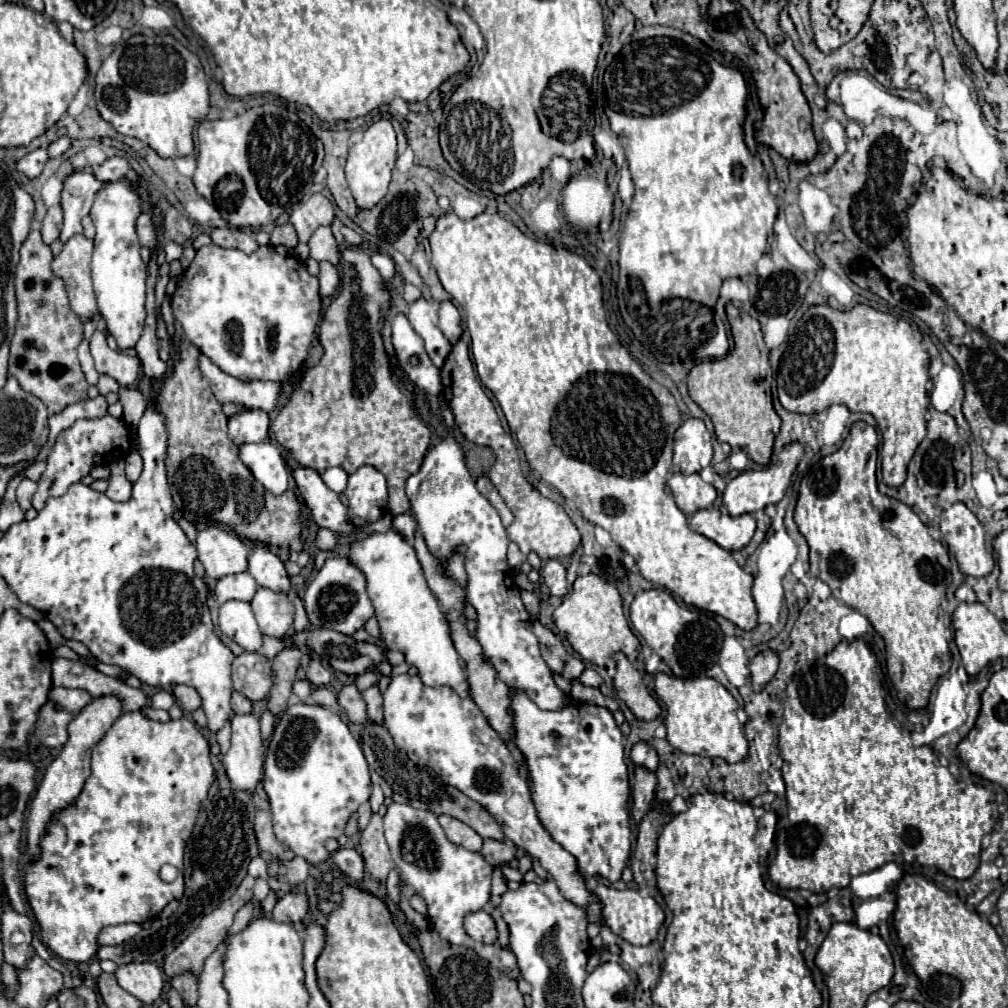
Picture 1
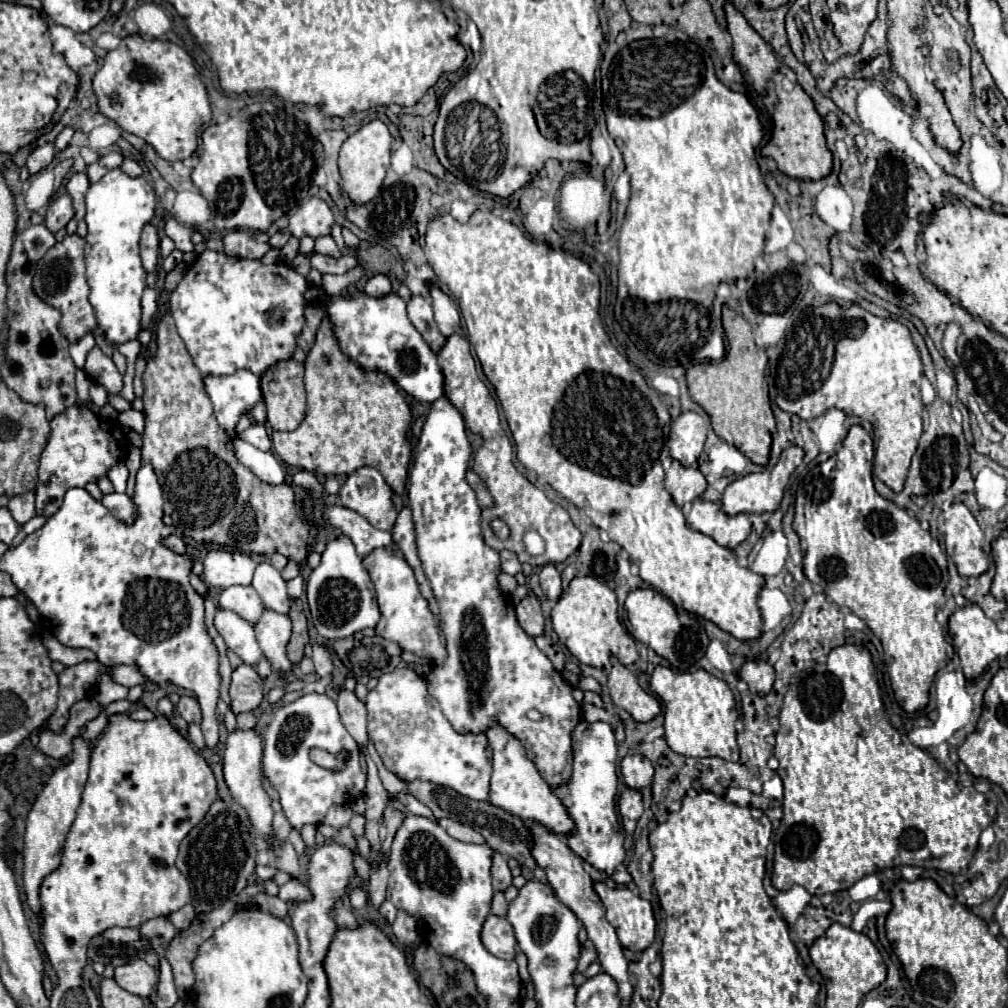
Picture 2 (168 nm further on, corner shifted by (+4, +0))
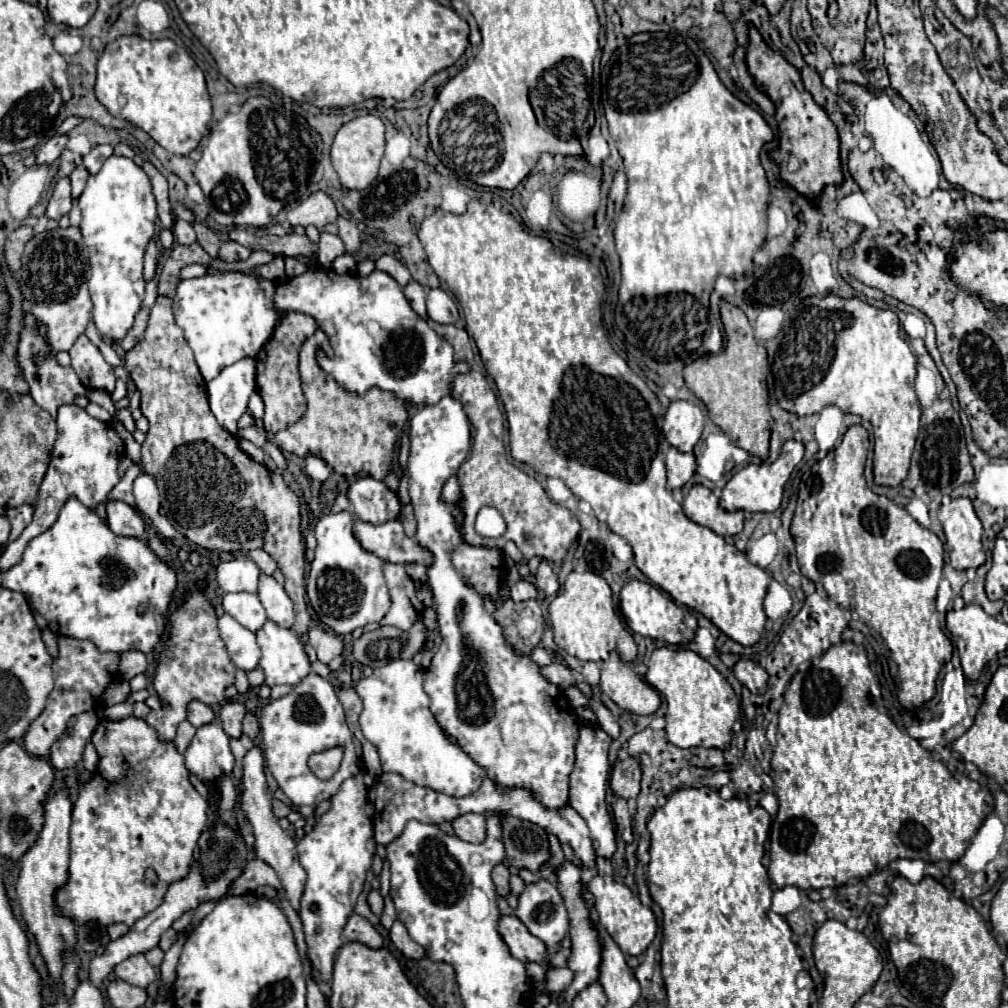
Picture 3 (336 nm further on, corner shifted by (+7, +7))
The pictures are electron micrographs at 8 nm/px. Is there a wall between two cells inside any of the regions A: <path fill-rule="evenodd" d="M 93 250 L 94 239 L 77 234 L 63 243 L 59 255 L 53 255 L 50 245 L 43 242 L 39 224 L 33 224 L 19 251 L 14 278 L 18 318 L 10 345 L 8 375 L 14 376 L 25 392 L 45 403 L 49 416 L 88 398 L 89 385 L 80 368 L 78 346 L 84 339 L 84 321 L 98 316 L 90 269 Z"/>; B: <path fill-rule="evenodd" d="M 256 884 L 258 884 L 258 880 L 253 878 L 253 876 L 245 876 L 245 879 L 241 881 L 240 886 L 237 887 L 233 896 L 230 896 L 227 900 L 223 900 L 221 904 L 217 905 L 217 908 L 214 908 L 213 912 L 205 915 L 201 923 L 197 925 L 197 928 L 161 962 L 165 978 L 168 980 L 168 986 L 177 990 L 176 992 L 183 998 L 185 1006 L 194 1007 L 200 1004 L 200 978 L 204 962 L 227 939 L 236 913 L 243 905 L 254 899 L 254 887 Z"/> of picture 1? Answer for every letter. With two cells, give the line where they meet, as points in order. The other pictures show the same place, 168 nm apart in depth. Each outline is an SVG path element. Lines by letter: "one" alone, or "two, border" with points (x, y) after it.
A: two, border (54, 255), (51, 260), (51, 270), (64, 284), (70, 309), (84, 320)
B: two, border (199, 978), (193, 973), (185, 972), (175, 975), (168, 980)

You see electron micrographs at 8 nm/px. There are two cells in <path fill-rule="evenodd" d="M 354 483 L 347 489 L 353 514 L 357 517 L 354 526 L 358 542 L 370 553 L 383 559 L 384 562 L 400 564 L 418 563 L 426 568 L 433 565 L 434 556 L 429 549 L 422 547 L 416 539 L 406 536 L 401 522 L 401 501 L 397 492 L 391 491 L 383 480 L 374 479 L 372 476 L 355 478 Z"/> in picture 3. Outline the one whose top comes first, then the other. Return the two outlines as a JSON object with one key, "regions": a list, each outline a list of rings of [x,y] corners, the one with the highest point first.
{"regions":[[[[361,476],[355,478],[353,482],[347,489],[347,497],[357,520],[371,525],[382,525],[400,519],[400,498],[383,480]]],[[[400,519],[382,523],[382,525],[371,525],[371,523],[356,520],[354,529],[355,536],[362,547],[383,559],[384,562],[402,566],[407,563],[418,563],[426,568],[433,565],[433,553],[419,545],[416,539],[411,539],[404,534]]]]}

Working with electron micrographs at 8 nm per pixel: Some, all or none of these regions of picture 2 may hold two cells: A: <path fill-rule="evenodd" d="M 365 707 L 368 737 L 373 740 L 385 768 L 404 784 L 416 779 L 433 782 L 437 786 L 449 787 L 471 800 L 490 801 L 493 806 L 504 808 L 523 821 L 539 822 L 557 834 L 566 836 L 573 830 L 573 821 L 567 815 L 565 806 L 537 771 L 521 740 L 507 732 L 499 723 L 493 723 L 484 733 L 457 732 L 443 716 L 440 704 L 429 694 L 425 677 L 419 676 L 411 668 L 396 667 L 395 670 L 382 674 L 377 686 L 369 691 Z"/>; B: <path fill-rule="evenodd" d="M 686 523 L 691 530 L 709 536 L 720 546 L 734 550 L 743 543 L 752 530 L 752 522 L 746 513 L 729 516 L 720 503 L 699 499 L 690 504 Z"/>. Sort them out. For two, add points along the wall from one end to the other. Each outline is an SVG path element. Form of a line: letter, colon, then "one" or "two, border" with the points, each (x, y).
A: two, border (484, 732), (492, 750), (489, 800)
B: one

